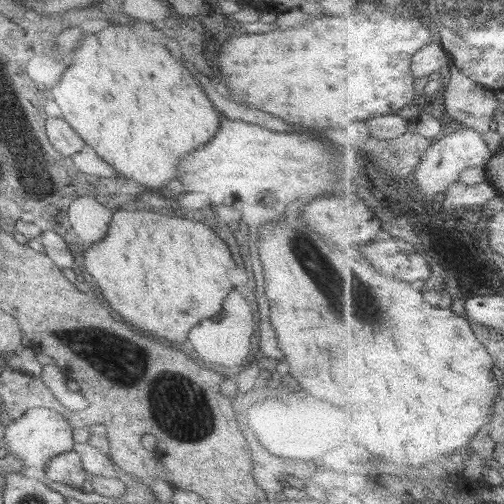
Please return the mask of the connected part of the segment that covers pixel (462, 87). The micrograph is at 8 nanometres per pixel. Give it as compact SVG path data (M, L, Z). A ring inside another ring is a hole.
M452 65L444 96L446 116L450 120L481 130L483 134L493 129L500 102L495 90L473 82Z

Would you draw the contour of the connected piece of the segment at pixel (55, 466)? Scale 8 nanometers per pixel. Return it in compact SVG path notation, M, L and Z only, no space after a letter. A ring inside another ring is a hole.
M70 450L69 452L52 456L47 461L41 478L67 484L74 488L81 488L83 484L86 484L87 474L82 469L79 455Z

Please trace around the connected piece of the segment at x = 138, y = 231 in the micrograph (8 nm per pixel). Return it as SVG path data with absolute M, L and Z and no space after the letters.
M124 209L113 211L106 235L87 246L82 263L85 270L97 280L111 310L123 316L122 320L145 332L159 332L151 336L165 338L170 344L179 346L177 342L185 342L188 332L199 320L205 316L212 318L221 310L225 294L235 288L227 276L227 270L235 264L227 246L205 224L199 222L200 218L195 222L187 220L183 214L181 218L165 214L160 209L146 212L127 212Z

